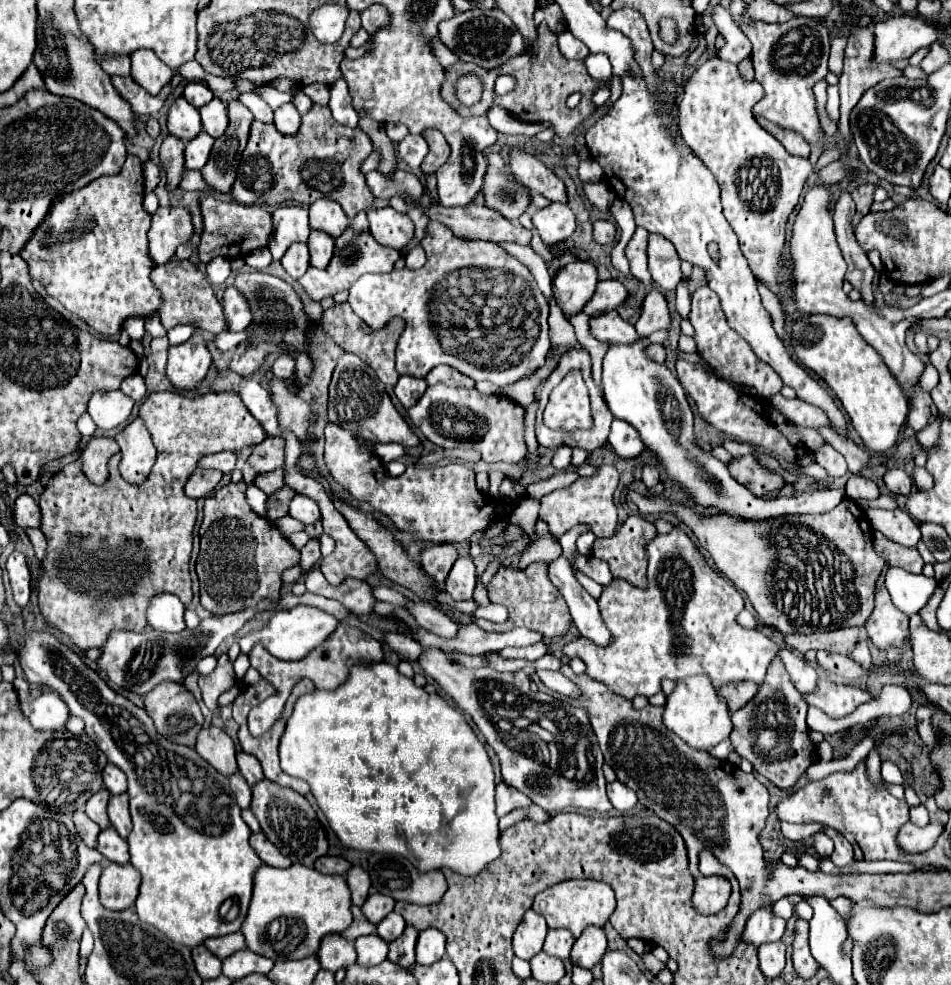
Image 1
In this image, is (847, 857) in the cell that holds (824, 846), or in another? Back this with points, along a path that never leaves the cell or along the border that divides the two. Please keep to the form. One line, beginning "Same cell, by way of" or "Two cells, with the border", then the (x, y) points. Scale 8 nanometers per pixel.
Two cells, with the border (821, 832), (822, 834), (828, 835), (831, 839), (833, 839), (835, 843), (835, 850), (832, 858)

